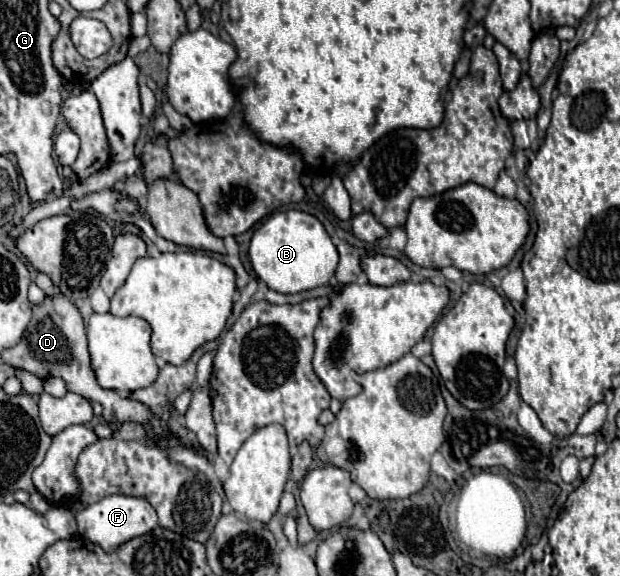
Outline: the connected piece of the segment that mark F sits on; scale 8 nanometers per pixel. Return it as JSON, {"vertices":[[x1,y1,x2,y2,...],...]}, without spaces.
{"vertices":[[116,493,116,495,108,495,102,501,92,503,86,509,78,511,76,523,78,523,78,531,86,539,100,545,104,551,114,551,114,549,118,549,118,545,122,545,122,541,130,541,132,537,138,537,138,535,154,529,158,525,158,517,156,517,156,511,152,509,152,505,144,497]]}

